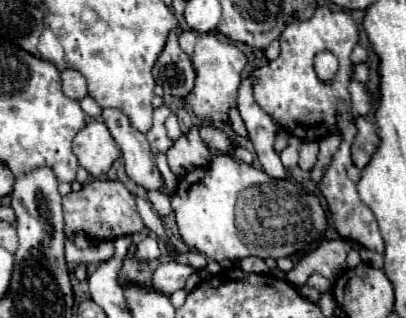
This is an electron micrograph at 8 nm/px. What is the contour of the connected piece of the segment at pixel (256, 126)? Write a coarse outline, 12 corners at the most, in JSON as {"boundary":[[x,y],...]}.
{"boundary":[[252,81],[238,91],[238,111],[264,171],[286,179],[274,153],[278,125],[252,97]]}

